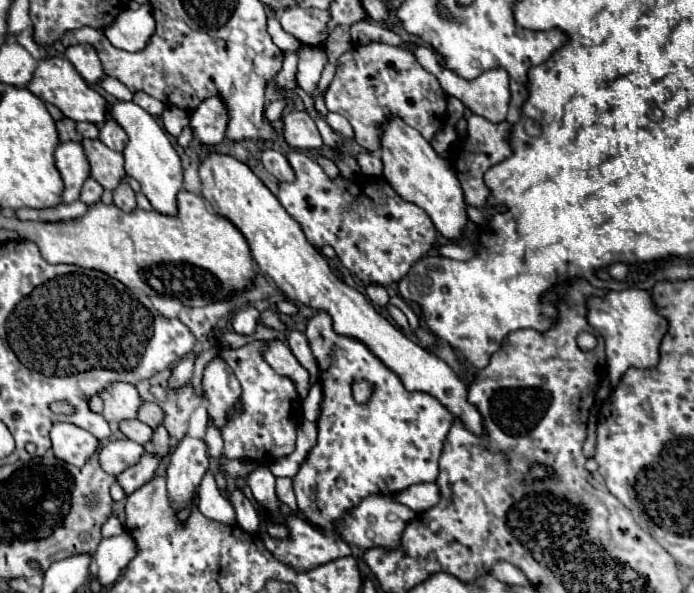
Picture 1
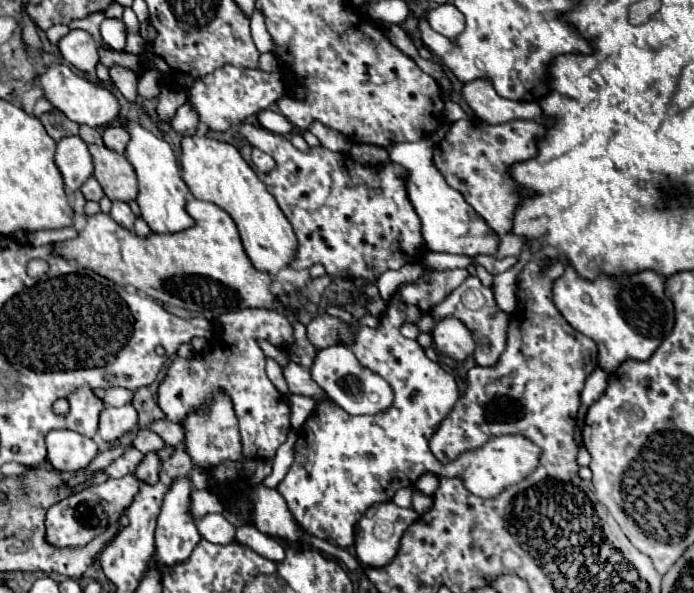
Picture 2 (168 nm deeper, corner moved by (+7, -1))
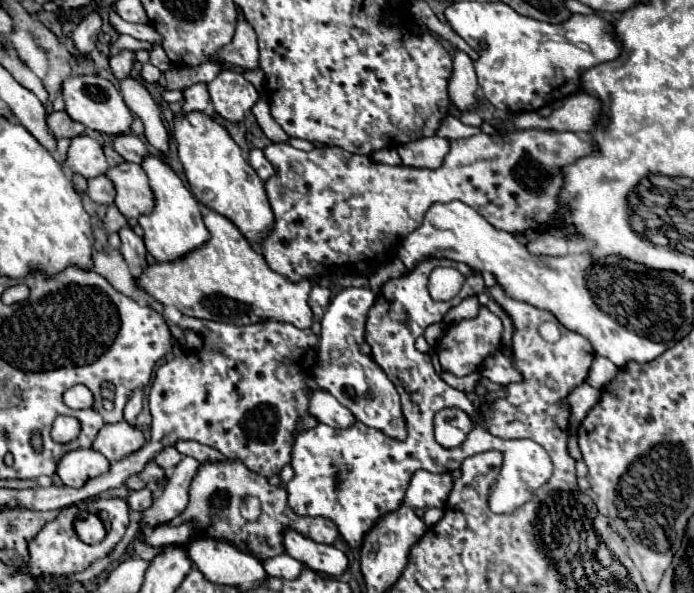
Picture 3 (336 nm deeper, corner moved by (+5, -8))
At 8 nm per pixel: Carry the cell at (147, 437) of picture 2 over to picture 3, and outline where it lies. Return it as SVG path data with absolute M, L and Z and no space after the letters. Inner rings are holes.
M167 446L167 448L163 448L163 450L153 458L153 462L155 462L157 466L161 466L163 470L171 470L175 464L179 464L181 458L183 458L183 456L175 450L175 446Z

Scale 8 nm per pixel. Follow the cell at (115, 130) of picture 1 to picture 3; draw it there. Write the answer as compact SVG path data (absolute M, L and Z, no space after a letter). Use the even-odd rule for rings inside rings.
M129 132L129 134L119 134L119 136L115 136L113 148L115 148L115 152L117 152L119 156L123 156L123 160L127 160L127 162L137 162L137 164L141 164L143 156L147 154L147 148L145 148L143 140L137 138L137 136L131 134L131 132Z

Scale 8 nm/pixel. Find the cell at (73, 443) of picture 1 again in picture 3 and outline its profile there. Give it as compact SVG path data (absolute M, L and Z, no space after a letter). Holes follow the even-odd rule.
M79 448L65 452L57 462L57 474L65 486L81 488L89 478L107 472L109 460L93 450L93 448Z

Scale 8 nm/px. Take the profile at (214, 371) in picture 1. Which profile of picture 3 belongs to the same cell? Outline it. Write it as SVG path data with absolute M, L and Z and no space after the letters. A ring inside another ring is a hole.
M241 460L203 462L199 466L197 476L191 482L187 510L179 514L175 520L171 520L169 524L177 526L187 520L193 520L197 524L197 530L195 530L197 536L213 536L213 538L229 540L239 550L249 552L261 560L285 552L283 528L295 528L303 536L321 544L333 544L337 538L337 528L331 520L295 516L295 512L287 508L287 490L283 486L271 486L265 476L251 472ZM245 496L257 496L261 500L261 516L257 518L257 522L247 522L241 516L241 502Z

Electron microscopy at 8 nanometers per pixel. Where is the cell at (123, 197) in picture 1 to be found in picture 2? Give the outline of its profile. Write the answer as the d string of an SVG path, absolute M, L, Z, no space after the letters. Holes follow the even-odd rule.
M115 201L113 207L111 207L111 217L123 227L123 229L133 229L133 223L135 223L135 215L131 213L129 205L123 203L123 201Z

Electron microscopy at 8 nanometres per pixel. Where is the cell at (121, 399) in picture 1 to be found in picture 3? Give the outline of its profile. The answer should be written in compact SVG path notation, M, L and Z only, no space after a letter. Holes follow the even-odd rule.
M121 420L117 424L105 424L99 430L93 448L101 452L109 462L115 462L131 452L137 452L143 444L145 444L143 432L131 426L129 422Z

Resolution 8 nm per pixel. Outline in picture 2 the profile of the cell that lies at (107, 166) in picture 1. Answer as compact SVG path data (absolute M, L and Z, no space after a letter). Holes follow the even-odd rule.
M89 145L95 163L95 179L101 183L105 195L111 201L125 201L131 203L137 193L137 175L133 165L127 161L125 155L119 155L107 147Z

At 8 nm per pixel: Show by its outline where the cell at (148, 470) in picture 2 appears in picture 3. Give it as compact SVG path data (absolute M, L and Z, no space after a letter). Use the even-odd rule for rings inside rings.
M145 486L141 490L131 490L127 502L129 502L131 510L145 510L153 504L153 492L149 486Z

